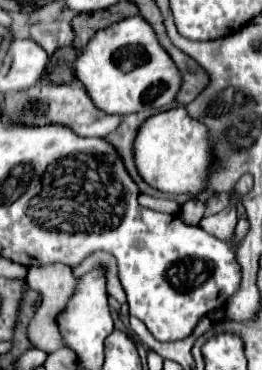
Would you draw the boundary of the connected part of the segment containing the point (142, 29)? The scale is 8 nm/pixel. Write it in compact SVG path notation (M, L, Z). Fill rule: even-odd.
M132 16L98 30L76 56L72 70L98 110L120 116L170 106L182 84L176 64L158 44L152 26L142 16Z

